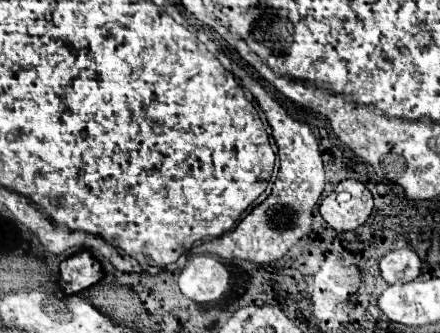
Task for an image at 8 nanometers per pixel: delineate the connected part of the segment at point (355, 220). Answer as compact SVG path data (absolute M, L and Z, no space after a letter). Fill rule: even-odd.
M343 180L329 196L323 198L319 210L323 220L333 230L337 232L355 230L369 218L373 210L373 196L361 182Z

